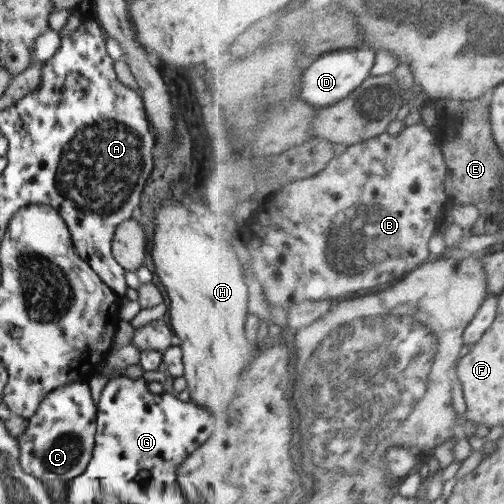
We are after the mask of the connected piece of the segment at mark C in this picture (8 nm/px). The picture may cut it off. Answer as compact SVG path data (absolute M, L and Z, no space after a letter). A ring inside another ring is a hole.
M87 382L67 384L45 394L33 416L27 419L23 433L15 437L19 468L43 483L50 500L63 501L67 494L65 482L85 470L94 445L96 414Z

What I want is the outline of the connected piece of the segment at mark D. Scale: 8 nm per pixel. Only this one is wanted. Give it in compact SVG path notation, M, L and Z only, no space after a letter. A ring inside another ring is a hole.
M354 48L349 52L331 52L319 56L305 68L299 83L299 99L315 107L323 108L347 98L357 86L361 86L371 75L375 64L375 51L371 48Z

